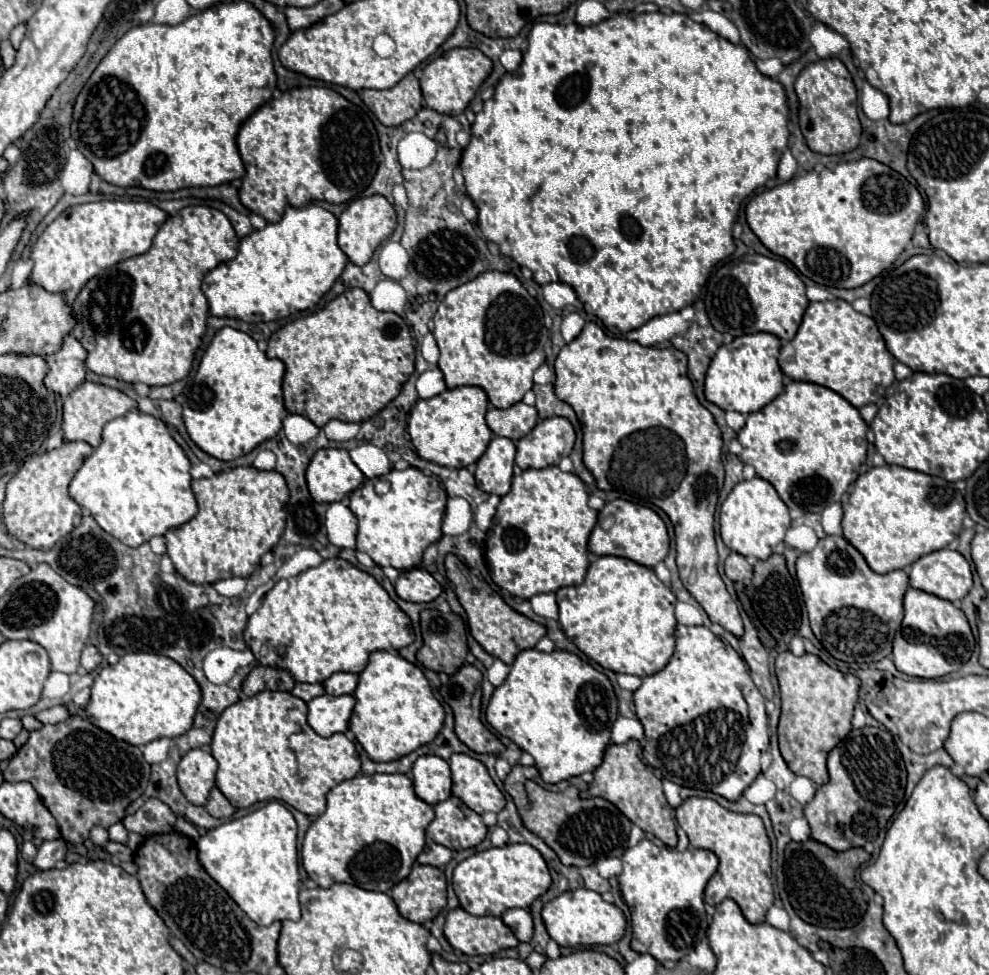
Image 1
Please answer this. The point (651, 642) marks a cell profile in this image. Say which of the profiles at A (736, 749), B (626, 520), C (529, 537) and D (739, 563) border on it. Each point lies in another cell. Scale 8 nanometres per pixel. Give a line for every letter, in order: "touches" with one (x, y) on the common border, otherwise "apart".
A: touches (670, 656)
B: touches (628, 559)
C: touches (574, 585)
D: apart

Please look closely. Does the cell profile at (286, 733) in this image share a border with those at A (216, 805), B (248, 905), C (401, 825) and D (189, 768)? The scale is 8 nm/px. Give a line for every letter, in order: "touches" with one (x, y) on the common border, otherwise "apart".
A: touches (225, 797)
B: touches (277, 800)
C: touches (330, 789)
D: touches (217, 766)

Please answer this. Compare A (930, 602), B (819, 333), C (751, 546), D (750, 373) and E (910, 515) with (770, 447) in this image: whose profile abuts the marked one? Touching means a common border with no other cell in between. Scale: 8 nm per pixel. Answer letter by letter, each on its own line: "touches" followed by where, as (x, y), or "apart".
A: apart
B: touches (825, 387)
C: touches (776, 491)
D: touches (769, 401)
E: touches (849, 488)

